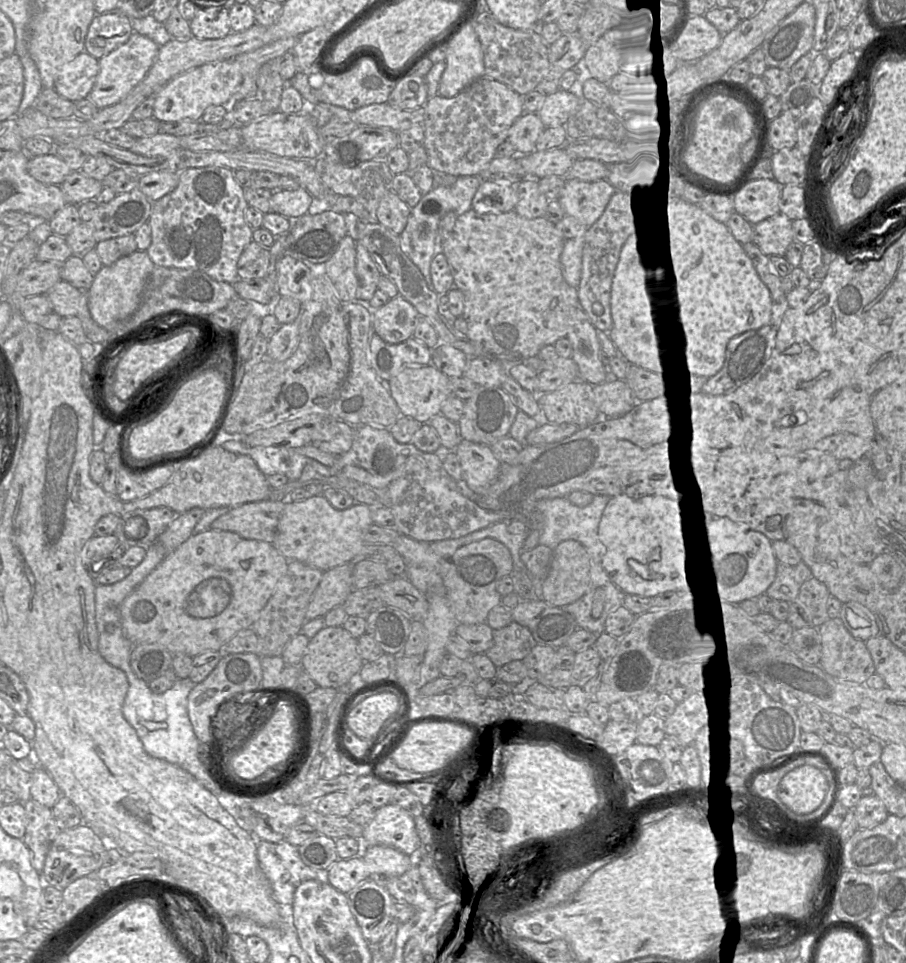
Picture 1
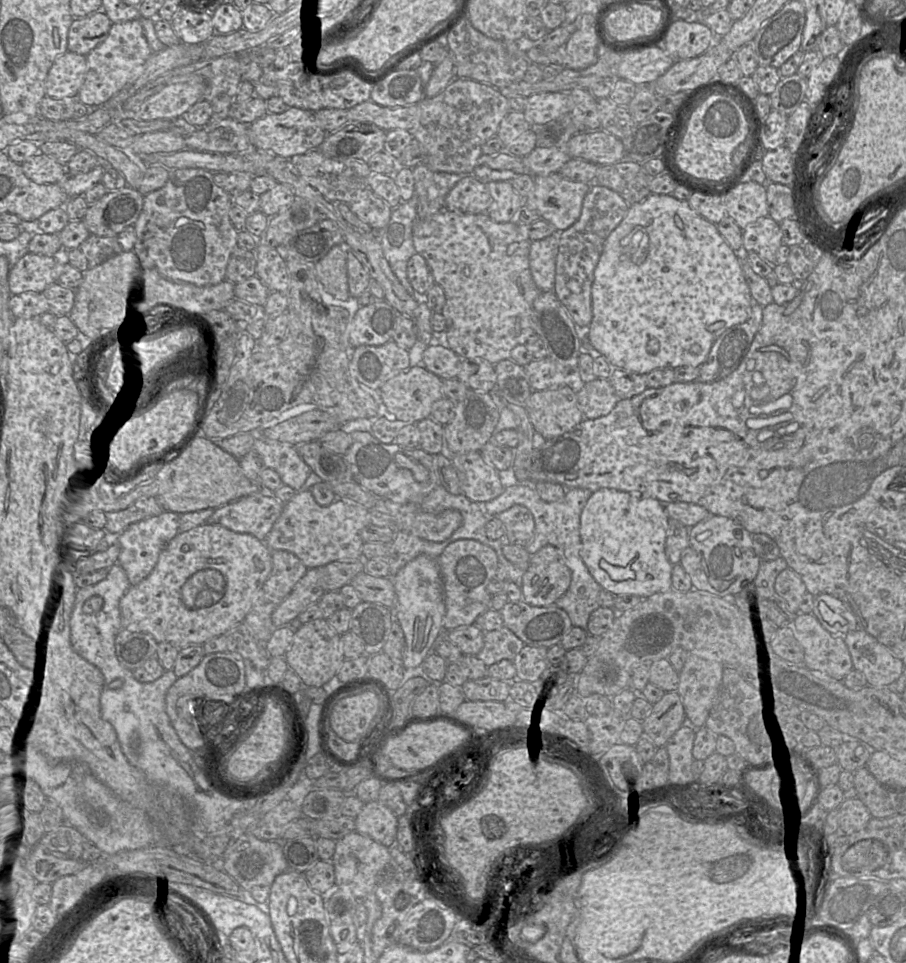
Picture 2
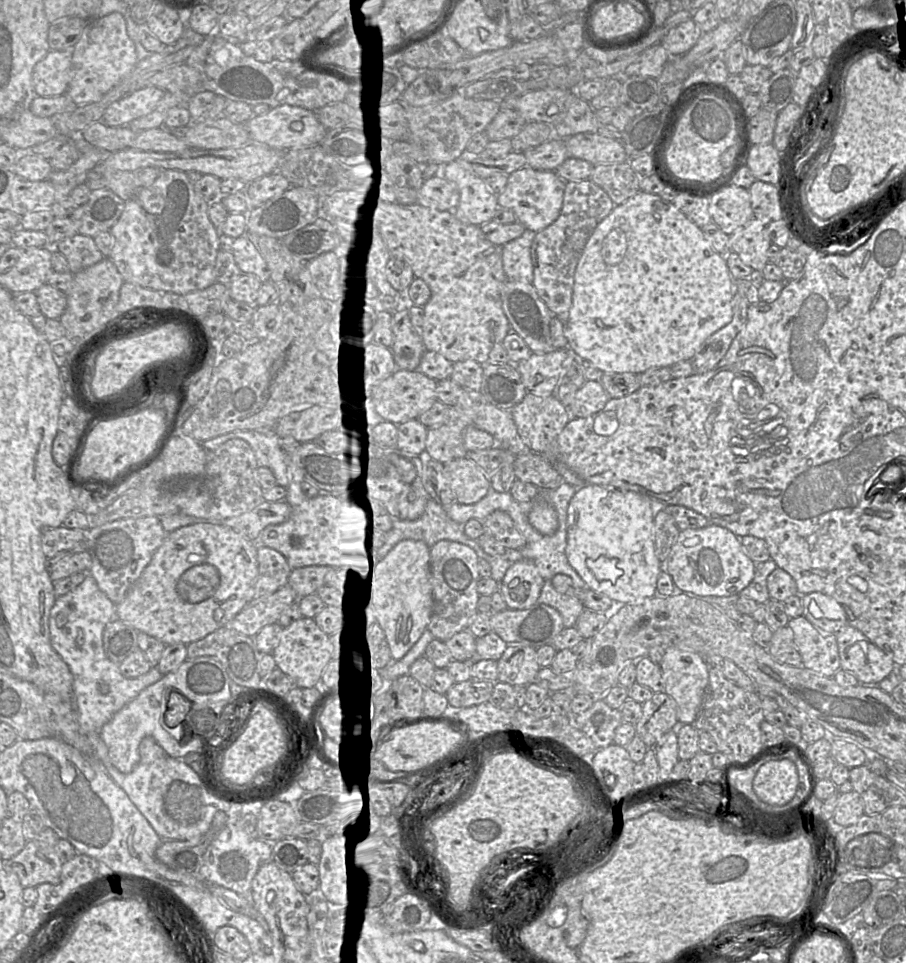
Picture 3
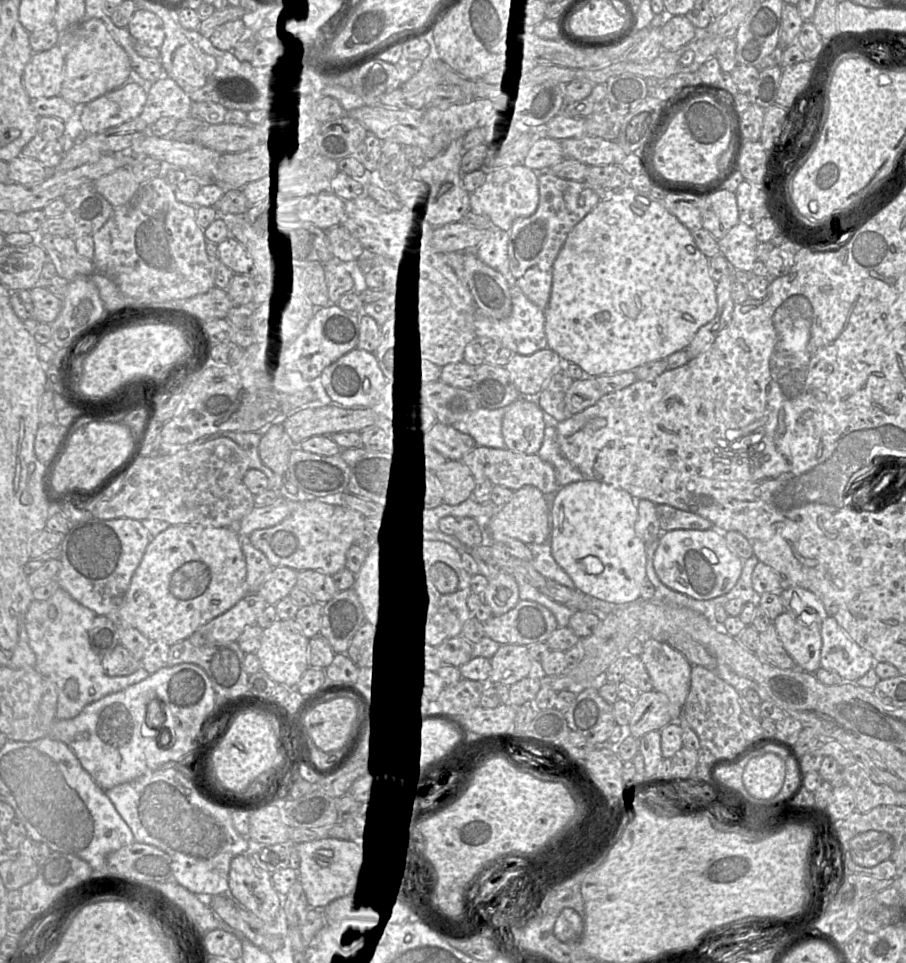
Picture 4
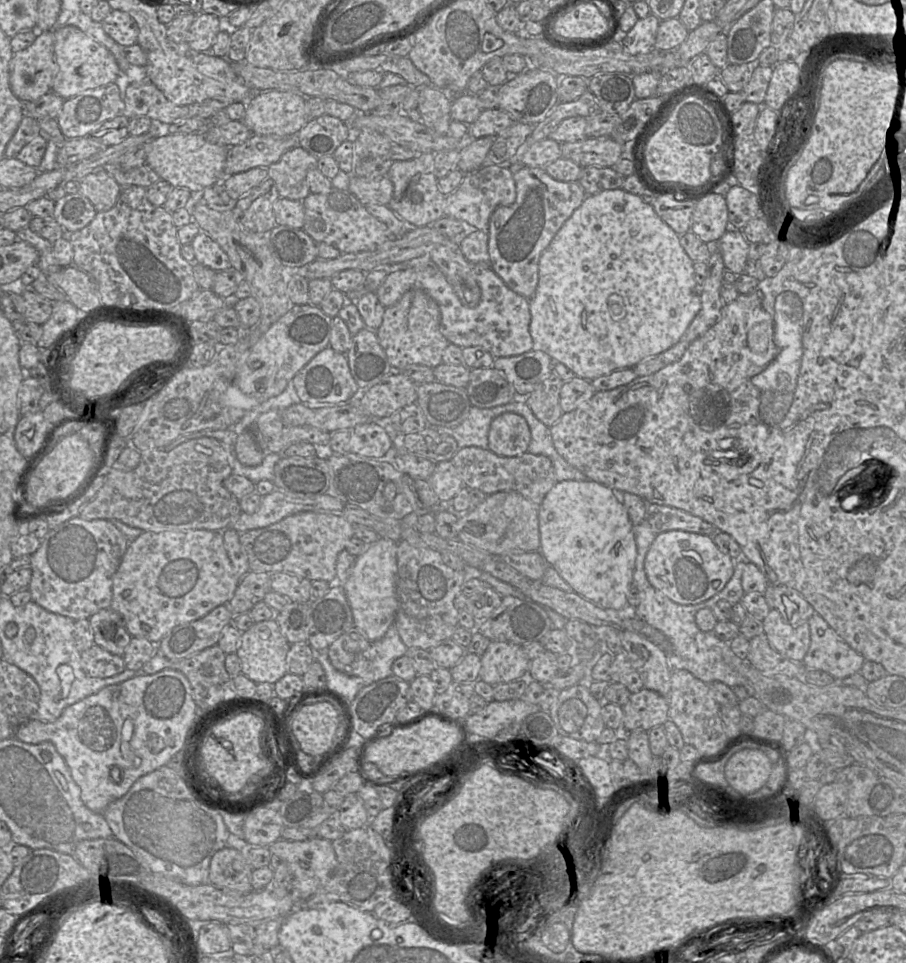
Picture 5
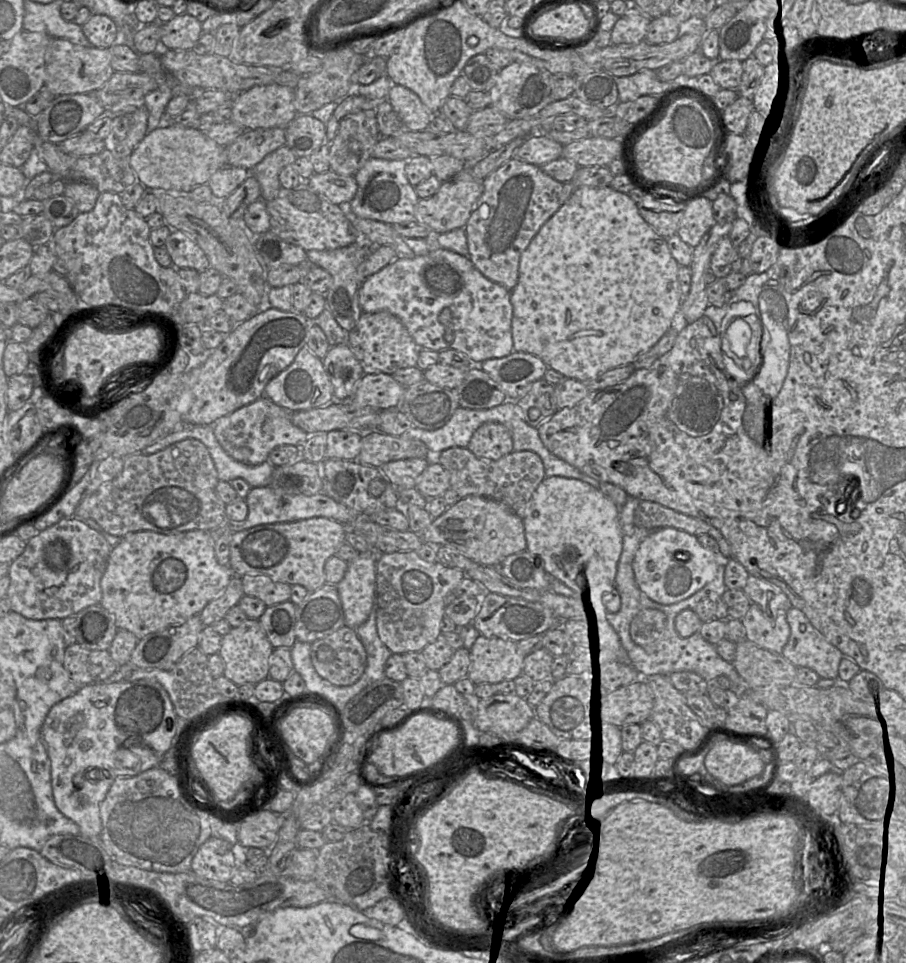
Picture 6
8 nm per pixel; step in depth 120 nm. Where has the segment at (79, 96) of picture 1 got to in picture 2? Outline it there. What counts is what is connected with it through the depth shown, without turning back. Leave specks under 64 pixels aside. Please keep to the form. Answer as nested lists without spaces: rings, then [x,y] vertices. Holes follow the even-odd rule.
[[[67,51],[49,69],[45,83],[46,95],[55,99],[77,99],[86,72],[86,56]]]

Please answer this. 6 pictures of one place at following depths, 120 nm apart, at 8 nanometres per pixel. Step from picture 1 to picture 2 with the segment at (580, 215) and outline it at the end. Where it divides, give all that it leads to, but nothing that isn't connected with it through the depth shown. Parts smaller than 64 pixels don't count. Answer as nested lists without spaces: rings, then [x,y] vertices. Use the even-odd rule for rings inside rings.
[[[535,175],[533,192],[525,198],[525,206],[535,209],[543,220],[551,223],[557,231],[562,231],[572,226],[580,217],[583,200],[591,184],[575,182],[560,175]]]

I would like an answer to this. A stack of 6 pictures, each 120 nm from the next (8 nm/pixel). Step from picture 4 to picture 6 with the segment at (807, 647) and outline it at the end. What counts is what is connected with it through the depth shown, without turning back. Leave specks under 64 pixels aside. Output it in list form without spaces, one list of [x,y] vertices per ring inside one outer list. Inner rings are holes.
[[[751,603],[741,621],[745,627],[746,640],[773,653],[781,654],[790,635],[785,614],[769,617],[759,606]]]

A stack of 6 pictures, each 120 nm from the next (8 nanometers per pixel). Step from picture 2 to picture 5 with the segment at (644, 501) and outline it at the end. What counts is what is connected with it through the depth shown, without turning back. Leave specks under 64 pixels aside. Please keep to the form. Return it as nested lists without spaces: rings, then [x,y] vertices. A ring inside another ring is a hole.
[[[589,479],[581,481],[565,480],[556,482],[550,489],[550,491],[545,495],[543,501],[539,505],[538,521],[540,533],[539,552],[541,553],[545,561],[551,567],[553,567],[557,571],[557,573],[570,585],[573,592],[581,595],[585,599],[604,609],[613,609],[619,611],[627,605],[627,593],[633,580],[637,547],[633,532],[633,525],[628,517],[625,507],[618,500],[617,492],[613,491],[611,488],[605,485],[599,484]]]

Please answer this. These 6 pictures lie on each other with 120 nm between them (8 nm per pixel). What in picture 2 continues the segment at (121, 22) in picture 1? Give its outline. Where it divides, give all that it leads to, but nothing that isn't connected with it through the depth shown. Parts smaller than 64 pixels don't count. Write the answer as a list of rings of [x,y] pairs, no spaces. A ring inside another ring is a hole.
[[[102,10],[74,18],[68,31],[68,51],[86,56],[105,40],[112,24]]]

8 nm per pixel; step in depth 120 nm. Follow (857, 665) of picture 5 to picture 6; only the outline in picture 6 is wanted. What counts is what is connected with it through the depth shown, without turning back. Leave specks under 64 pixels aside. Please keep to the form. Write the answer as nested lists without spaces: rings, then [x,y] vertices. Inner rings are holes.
[[[798,608],[786,613],[790,627],[789,639],[781,655],[796,667],[815,671],[821,679],[838,678],[842,652],[832,645]]]

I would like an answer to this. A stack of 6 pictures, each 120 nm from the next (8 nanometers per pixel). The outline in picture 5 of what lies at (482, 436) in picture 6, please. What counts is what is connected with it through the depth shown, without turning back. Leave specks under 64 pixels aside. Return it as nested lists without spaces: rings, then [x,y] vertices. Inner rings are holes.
[[[506,412],[492,420],[487,449],[499,456],[519,456],[528,451],[530,440],[527,421],[519,414]]]

